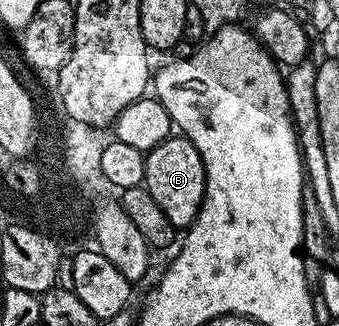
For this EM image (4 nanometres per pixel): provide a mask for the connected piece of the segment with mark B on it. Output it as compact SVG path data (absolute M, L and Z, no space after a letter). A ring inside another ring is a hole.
M170 136L162 140L145 157L145 180L143 186L154 197L155 203L163 210L163 215L176 228L187 228L195 220L201 202L205 198L205 169L203 160L184 136Z

